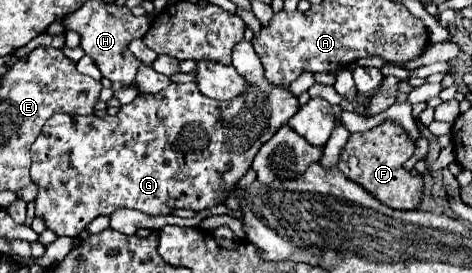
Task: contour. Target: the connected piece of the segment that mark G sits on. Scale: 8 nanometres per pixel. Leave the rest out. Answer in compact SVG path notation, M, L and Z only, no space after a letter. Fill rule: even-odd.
M248 40L234 46L232 62L240 62L240 76L250 84L250 92L228 102L210 100L200 94L194 82L188 82L170 84L158 94L138 94L136 100L122 106L116 116L52 116L30 148L32 182L38 184L36 216L44 220L46 228L56 236L76 236L84 234L96 216L112 214L114 208L132 208L160 216L174 208L200 212L212 204L220 204L226 190L246 174L258 148L300 108L294 94L270 84L262 76L262 64Z

